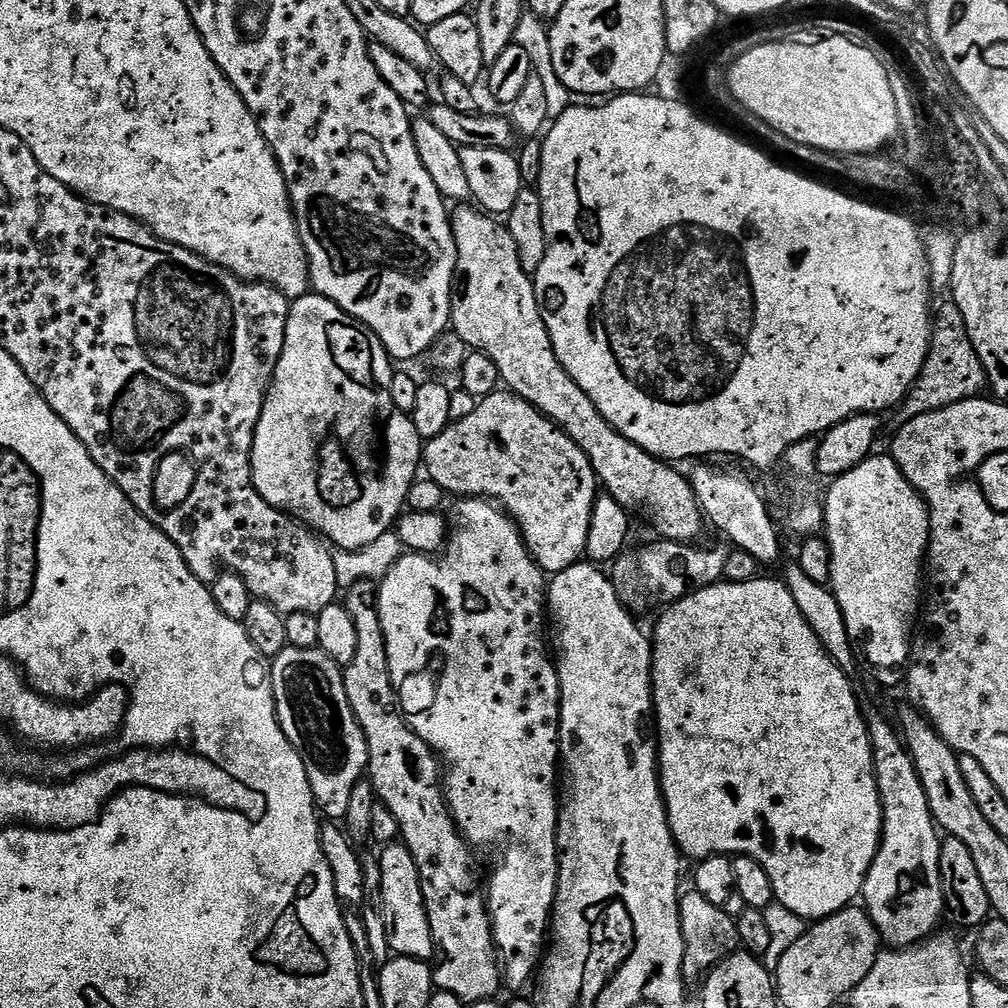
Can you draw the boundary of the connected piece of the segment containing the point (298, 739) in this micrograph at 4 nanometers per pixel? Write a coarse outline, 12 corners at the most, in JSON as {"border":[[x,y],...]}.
{"border":[[289,646],[278,722],[317,809],[339,821],[368,767],[341,665]]}

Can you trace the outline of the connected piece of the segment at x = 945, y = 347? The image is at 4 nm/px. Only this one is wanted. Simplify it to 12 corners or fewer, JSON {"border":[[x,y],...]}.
{"border":[[946,300],[914,386],[893,413],[975,399],[987,376],[962,312]]}

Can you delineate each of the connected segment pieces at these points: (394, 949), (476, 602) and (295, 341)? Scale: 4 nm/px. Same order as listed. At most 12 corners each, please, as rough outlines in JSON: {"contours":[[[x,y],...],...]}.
{"contours":[[[383,845],[379,895],[389,953],[437,950],[414,854]],[[499,503],[378,584],[392,687],[492,855],[502,980],[546,952],[560,679]],[[291,301],[258,494],[337,549],[393,531],[422,464],[393,361]]]}

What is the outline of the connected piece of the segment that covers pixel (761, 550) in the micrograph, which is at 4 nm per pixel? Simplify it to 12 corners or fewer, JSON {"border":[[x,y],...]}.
{"border":[[700,462],[690,483],[733,549],[772,564],[776,524],[740,472]]}

